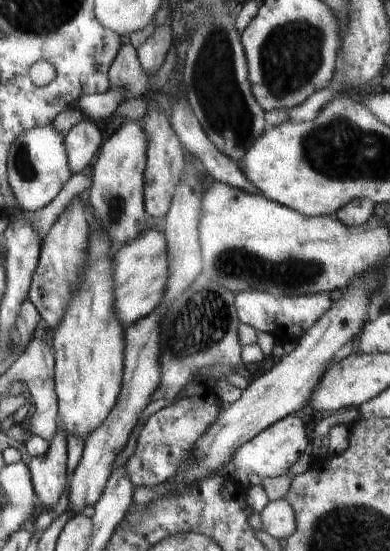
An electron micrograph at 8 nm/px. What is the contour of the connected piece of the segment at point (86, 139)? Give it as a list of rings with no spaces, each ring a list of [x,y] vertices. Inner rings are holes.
[[[83,118],[65,137],[65,146],[69,152],[69,166],[73,174],[80,173],[91,164],[91,160],[98,154],[102,142],[106,139],[99,130],[101,123],[97,122],[95,126],[93,122]]]

